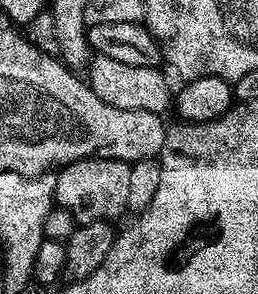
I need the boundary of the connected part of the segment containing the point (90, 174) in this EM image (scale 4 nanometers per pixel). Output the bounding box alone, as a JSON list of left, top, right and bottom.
[55,158,130,224]

